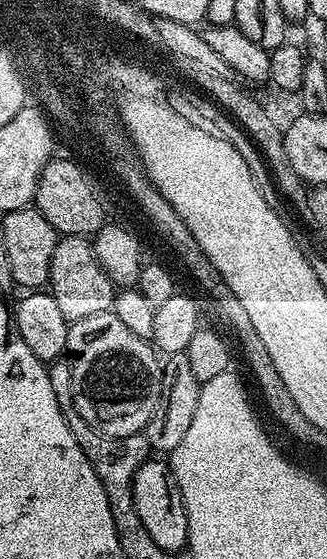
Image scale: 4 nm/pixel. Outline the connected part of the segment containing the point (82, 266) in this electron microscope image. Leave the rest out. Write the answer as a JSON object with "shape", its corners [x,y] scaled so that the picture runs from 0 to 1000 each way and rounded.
{"shape":[[[183,420],[174,426],[165,460],[153,460],[144,512],[165,538],[177,538],[177,553],[190,567],[202,567],[214,581],[251,574],[251,567],[339,556],[358,522],[358,515],[312,481],[312,474],[300,474],[278,433],[251,420]]]}

